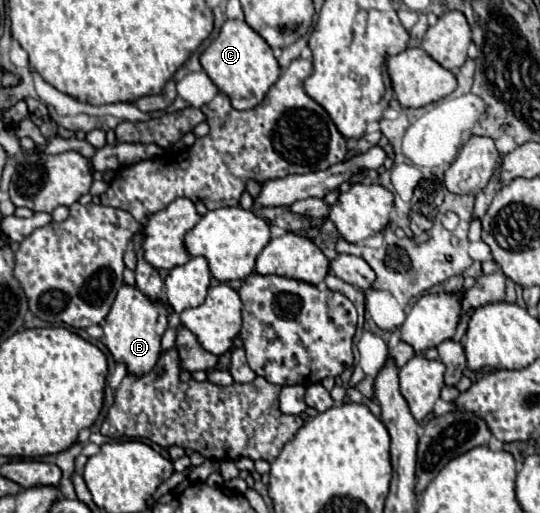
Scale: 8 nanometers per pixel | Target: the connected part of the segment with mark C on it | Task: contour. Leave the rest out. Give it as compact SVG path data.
M226 21L218 37L200 55L200 63L214 85L230 99L234 109L256 107L280 77L280 65L272 55L272 49L252 27L246 25L246 21Z

